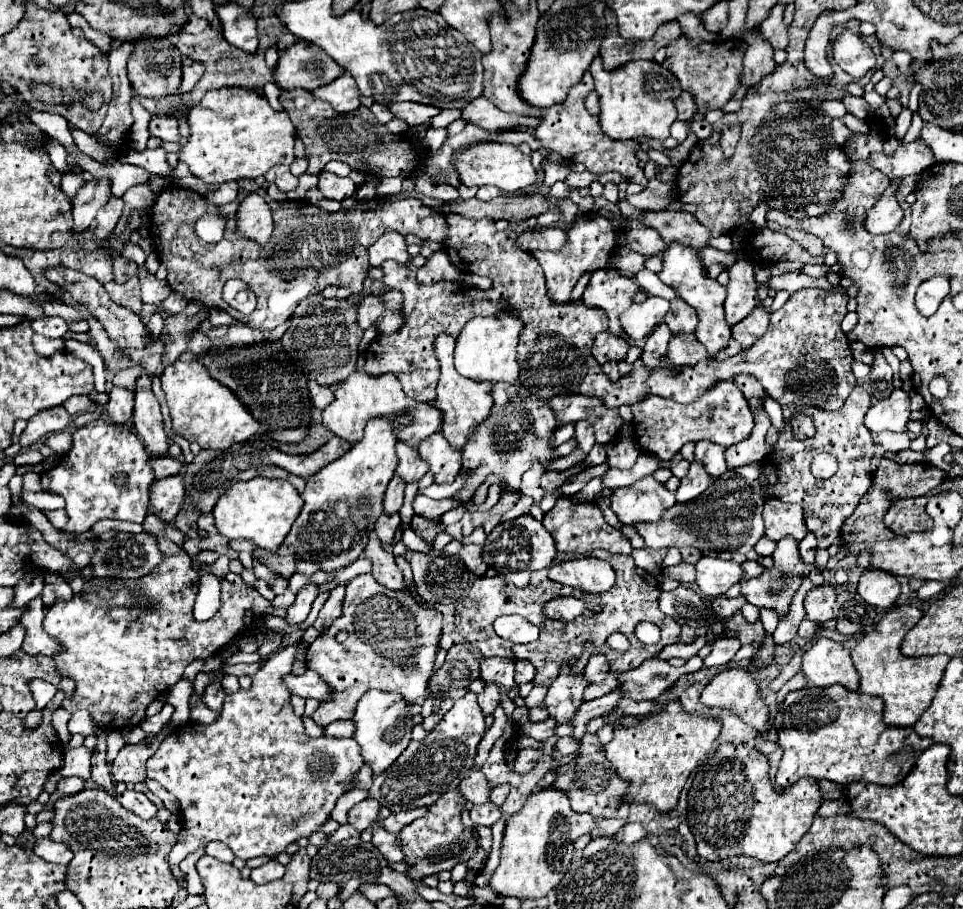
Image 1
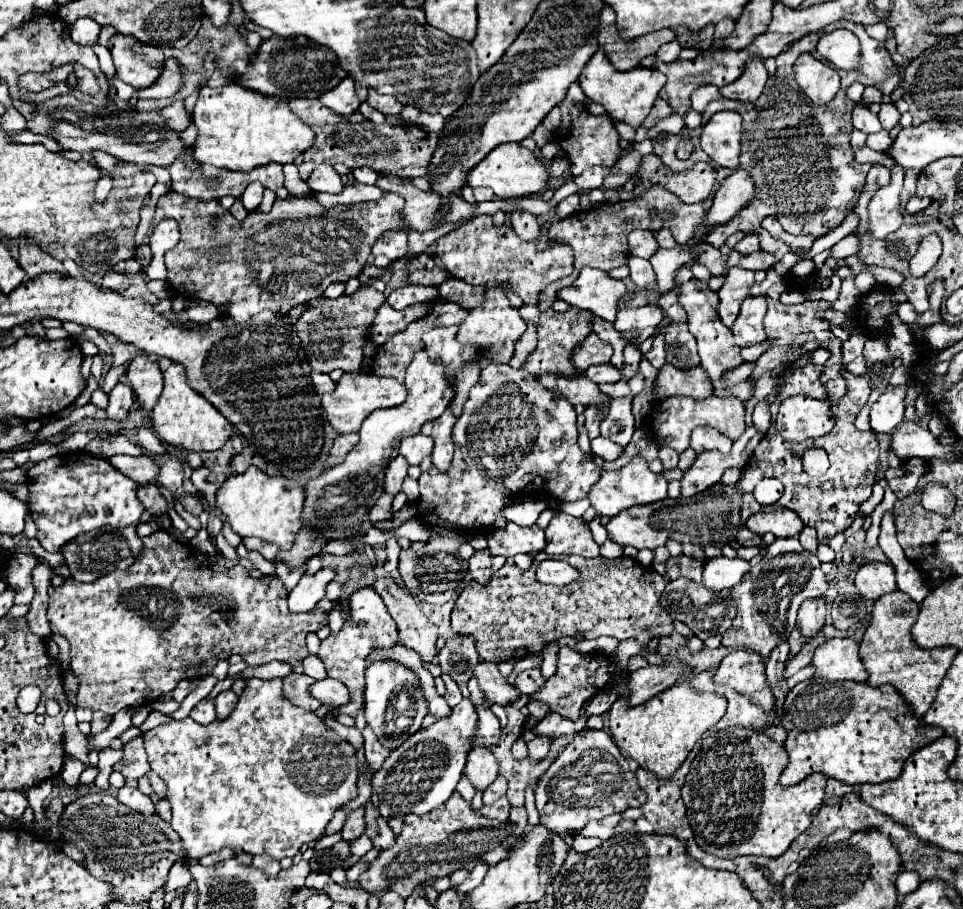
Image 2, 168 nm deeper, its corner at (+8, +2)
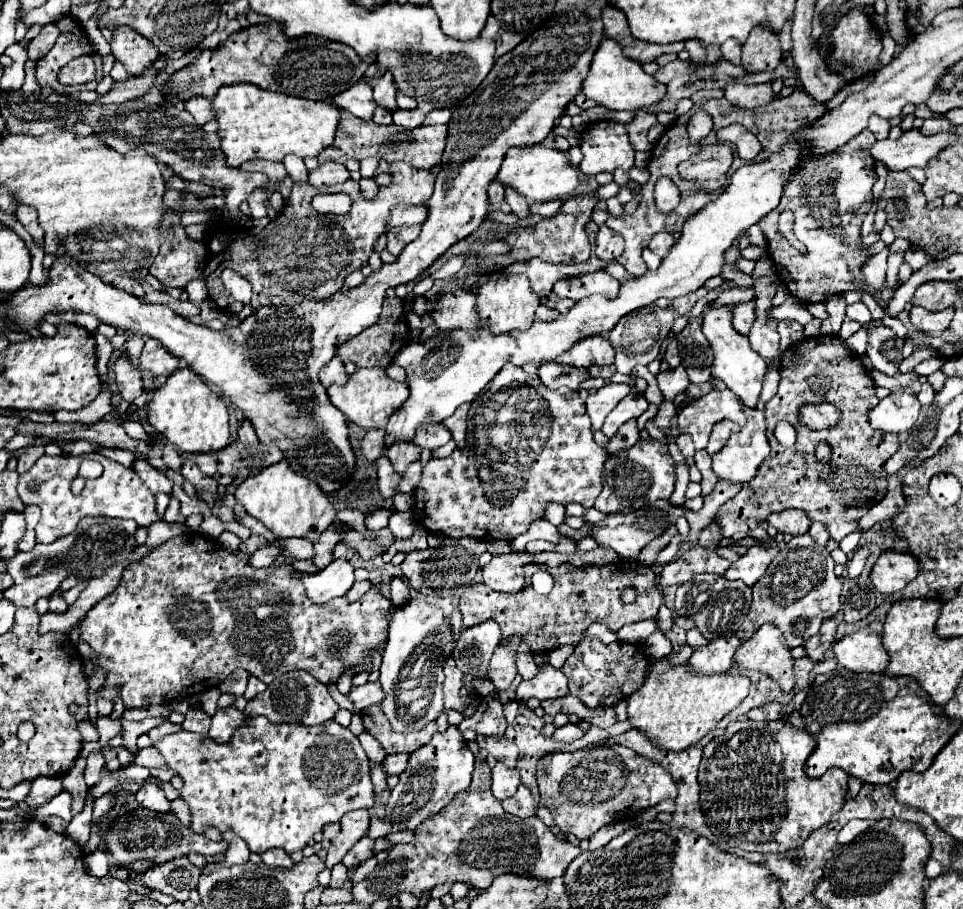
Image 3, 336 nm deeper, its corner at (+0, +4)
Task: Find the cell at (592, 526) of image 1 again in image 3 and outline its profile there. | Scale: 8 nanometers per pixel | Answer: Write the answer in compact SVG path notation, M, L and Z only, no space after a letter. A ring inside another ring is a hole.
M560 535L560 541L558 541L558 545L554 545L554 551L562 553L562 555L572 555L572 553L576 553L576 541L566 535Z

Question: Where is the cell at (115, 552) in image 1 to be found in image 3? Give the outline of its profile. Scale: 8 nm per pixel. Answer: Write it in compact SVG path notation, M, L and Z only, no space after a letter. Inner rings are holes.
M86 517L80 521L78 529L68 537L62 537L50 545L36 545L32 551L18 551L14 565L10 567L10 559L6 561L8 573L14 579L14 585L4 593L16 607L34 605L40 597L50 597L64 577L76 575L84 581L104 575L110 567L120 561L126 561L134 555L136 549L136 521L126 519L108 519L108 517Z

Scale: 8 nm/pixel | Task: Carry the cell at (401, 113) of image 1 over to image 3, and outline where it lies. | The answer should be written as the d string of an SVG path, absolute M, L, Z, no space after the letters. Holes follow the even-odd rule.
M384 73L382 77L378 79L370 79L368 81L374 89L374 101L388 109L388 111L396 111L398 109L398 103L396 103L396 85L394 85L394 79L392 79L392 73Z

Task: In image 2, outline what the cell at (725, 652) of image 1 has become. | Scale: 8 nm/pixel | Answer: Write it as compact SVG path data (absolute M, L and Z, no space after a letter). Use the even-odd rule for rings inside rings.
M798 537L776 539L772 545L768 545L766 557L752 567L748 579L744 579L732 589L732 595L736 595L736 603L738 603L738 615L734 621L744 621L744 627L742 629L730 627L722 635L722 645L754 649L760 651L764 657L768 657L772 649L782 641L786 641L790 633L796 629L796 613L800 605L806 599L824 597L826 589L828 589L826 575L820 569L818 557L804 551ZM760 589L766 589L766 601L762 601L762 595L748 595L748 593L762 593Z

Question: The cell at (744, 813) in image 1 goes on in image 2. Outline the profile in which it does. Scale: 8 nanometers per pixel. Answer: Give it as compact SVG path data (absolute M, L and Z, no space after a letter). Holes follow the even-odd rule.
M742 725L726 727L710 737L702 739L702 749L694 757L690 773L686 775L686 783L682 787L682 799L688 807L688 819L692 825L692 831L696 835L696 843L718 857L740 857L740 855L766 855L766 857L778 857L786 853L790 843L802 835L814 815L824 805L824 787L826 787L826 775L814 773L800 781L798 785L784 787L780 785L780 775L788 763L786 749L766 737L762 731L754 731Z

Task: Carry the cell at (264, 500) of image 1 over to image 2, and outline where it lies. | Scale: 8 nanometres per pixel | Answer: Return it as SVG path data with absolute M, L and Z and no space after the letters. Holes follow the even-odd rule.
M248 467L244 473L228 477L218 487L216 503L240 537L258 537L276 543L282 551L292 549L296 533L302 529L304 489L294 479L270 477L258 467Z

